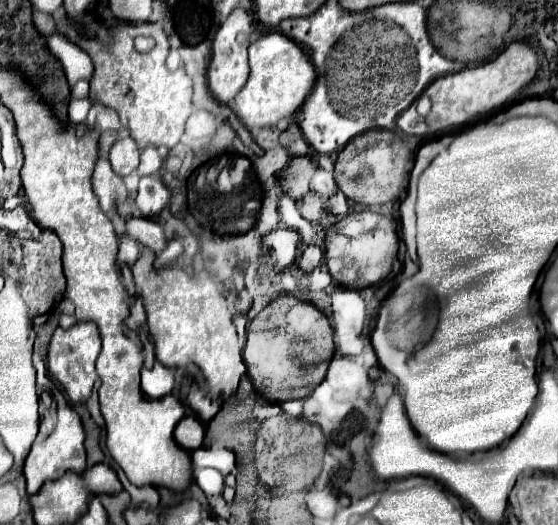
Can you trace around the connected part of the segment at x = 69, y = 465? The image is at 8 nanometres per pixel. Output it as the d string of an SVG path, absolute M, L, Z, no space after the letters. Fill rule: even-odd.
M41 359L41 367L37 369L37 385L41 387L49 387L57 399L57 425L53 429L53 433L45 439L45 441L37 441L33 443L27 461L25 461L25 479L27 479L27 491L29 495L33 495L33 491L39 491L47 481L55 481L59 477L65 475L65 471L73 471L73 473L83 473L87 469L85 463L85 431L81 425L81 417L75 413L75 409L71 409L71 405L67 403L67 399L63 397L63 393L57 389L57 385L51 381L49 371L47 371L47 361Z

